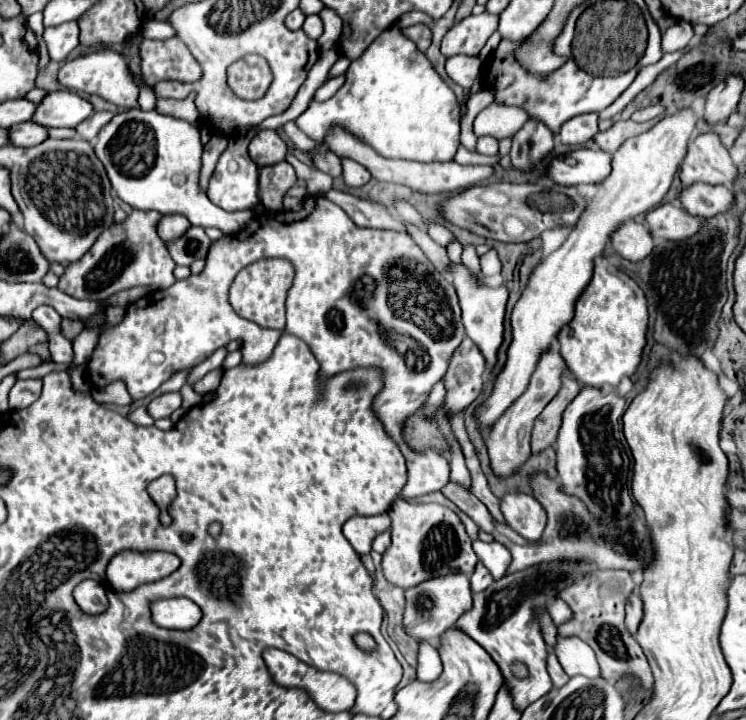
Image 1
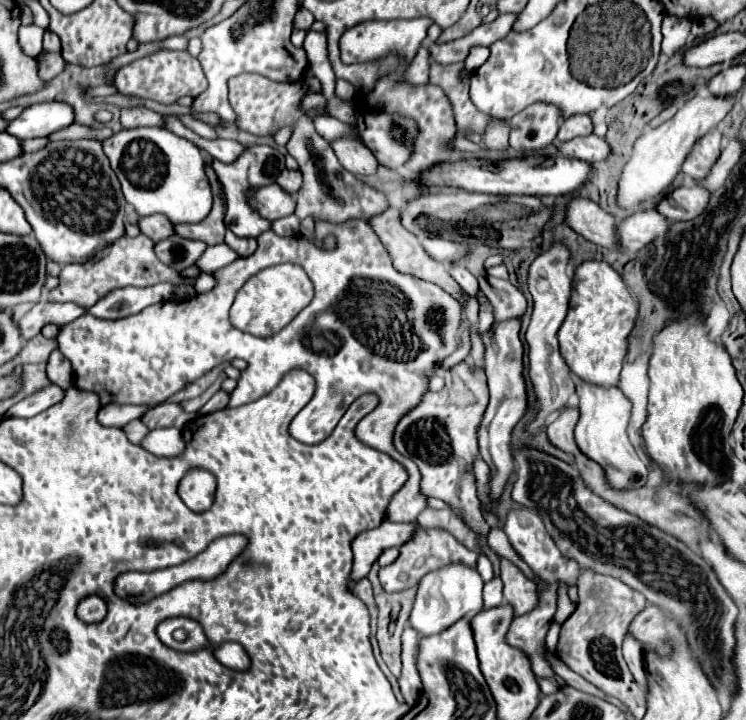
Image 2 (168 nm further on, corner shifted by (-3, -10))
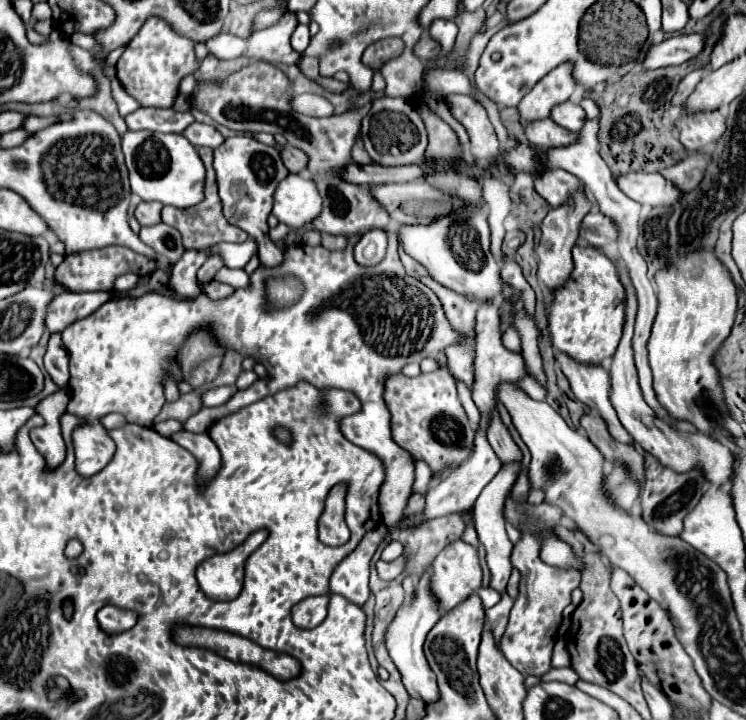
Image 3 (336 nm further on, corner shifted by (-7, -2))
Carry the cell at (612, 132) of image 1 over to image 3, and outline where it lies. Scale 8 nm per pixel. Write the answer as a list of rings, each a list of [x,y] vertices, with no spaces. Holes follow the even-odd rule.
[[[546,118],[546,120],[530,122],[526,126],[526,138],[528,138],[528,142],[542,146],[542,148],[560,148],[560,146],[570,146],[572,142],[576,142],[576,138],[580,138],[580,134],[564,130],[562,126],[558,126],[550,118]]]

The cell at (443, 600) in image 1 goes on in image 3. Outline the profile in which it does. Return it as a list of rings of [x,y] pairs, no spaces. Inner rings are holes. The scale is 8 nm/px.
[[[456,540],[448,544],[432,562],[432,576],[430,576],[430,592],[438,602],[440,614],[446,614],[448,610],[456,608],[460,602],[464,602],[470,594],[474,594],[482,586],[482,568],[478,560],[476,548],[470,544]]]

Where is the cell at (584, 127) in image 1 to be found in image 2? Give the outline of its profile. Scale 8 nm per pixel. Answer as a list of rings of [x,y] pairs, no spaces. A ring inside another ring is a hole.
[[[576,114],[576,116],[568,116],[562,120],[560,130],[558,130],[558,140],[566,142],[572,140],[576,136],[588,136],[592,134],[592,120],[588,114]]]

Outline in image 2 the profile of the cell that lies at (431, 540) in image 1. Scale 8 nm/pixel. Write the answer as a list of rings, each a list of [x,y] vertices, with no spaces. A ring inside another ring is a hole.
[[[420,526],[416,528],[416,536],[412,536],[412,540],[404,546],[400,546],[400,556],[394,564],[380,568],[378,578],[380,584],[386,592],[396,592],[396,590],[404,590],[410,586],[416,586],[420,582],[420,578],[432,570],[438,570],[440,566],[452,564],[452,562],[462,562],[468,566],[476,566],[476,558],[478,554],[464,548],[454,536],[450,536],[448,532],[442,530],[422,530]]]

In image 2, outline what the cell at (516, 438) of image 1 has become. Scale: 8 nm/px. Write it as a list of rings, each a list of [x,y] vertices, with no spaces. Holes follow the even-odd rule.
[[[552,242],[544,252],[536,256],[528,274],[528,290],[534,298],[534,312],[532,312],[530,328],[526,332],[526,340],[530,346],[530,380],[536,388],[536,398],[540,402],[538,414],[528,424],[532,432],[538,430],[544,422],[552,420],[562,406],[574,400],[572,372],[566,368],[566,362],[560,356],[558,340],[556,340],[556,332],[566,318],[570,290],[572,290],[572,280],[566,274],[568,262],[570,262],[570,248],[564,242]]]

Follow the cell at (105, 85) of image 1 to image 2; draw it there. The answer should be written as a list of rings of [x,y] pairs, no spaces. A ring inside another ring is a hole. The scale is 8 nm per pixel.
[[[128,108],[128,110],[122,110],[122,128],[126,130],[132,130],[132,128],[138,128],[138,126],[164,126],[164,116],[158,114],[158,112],[152,112],[148,108]]]

